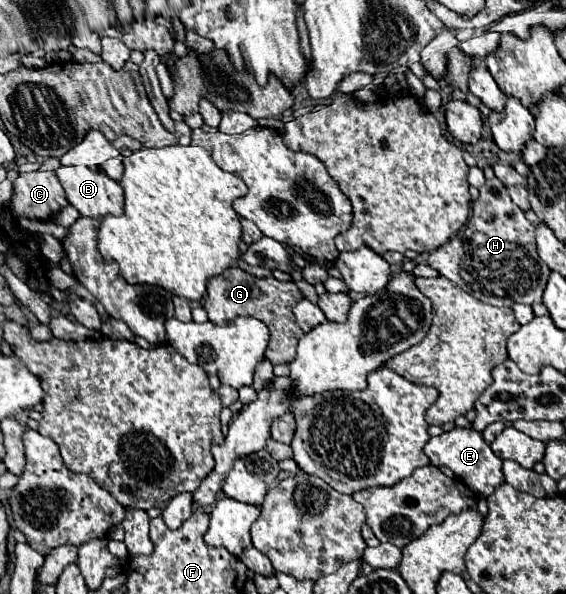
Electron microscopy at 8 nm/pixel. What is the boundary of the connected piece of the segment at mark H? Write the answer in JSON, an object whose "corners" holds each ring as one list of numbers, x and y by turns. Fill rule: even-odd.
{"corners":[[496,177,480,187,480,199,474,201,472,217,464,231,450,239,450,243,434,249,428,255,428,265,466,293,494,307,540,303,550,277,548,265,536,253,534,225,526,219,524,211,512,203,504,183]]}

